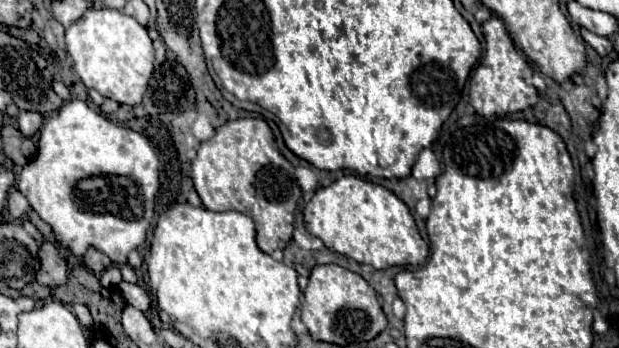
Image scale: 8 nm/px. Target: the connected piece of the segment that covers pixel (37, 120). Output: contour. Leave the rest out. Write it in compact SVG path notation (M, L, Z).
M21 111L17 117L17 123L19 123L19 129L23 135L35 135L43 123L43 115L33 113L33 111Z

